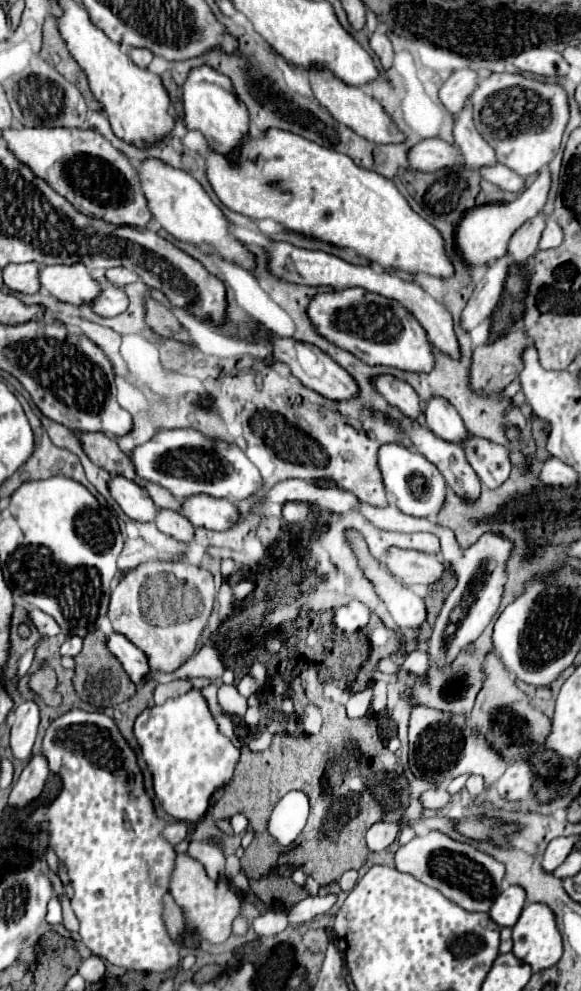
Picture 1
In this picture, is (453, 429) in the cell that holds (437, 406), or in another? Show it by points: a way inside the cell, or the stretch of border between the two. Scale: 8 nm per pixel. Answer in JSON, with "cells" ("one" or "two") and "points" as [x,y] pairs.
{"cells":"one","points":[[447,418]]}

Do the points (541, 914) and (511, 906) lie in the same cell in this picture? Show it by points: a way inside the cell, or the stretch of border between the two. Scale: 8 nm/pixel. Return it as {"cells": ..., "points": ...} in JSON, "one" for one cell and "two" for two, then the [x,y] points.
{"cells":"two","points":[[512,928],[515,926],[515,923],[517,923],[518,918],[522,915],[522,910],[526,907],[526,904]]}

